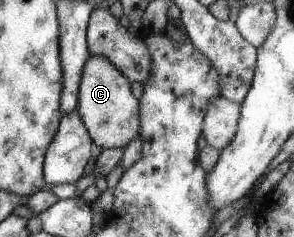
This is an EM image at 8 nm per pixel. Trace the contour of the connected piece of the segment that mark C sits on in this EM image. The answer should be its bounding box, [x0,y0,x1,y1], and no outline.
[76,55,138,149]

